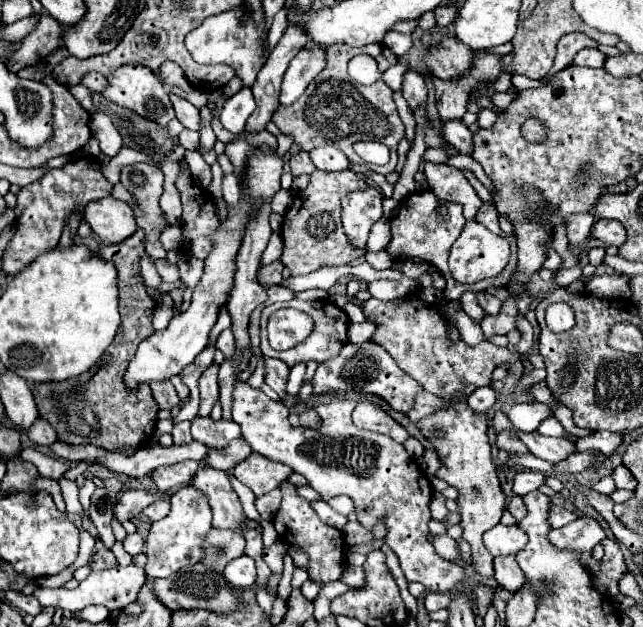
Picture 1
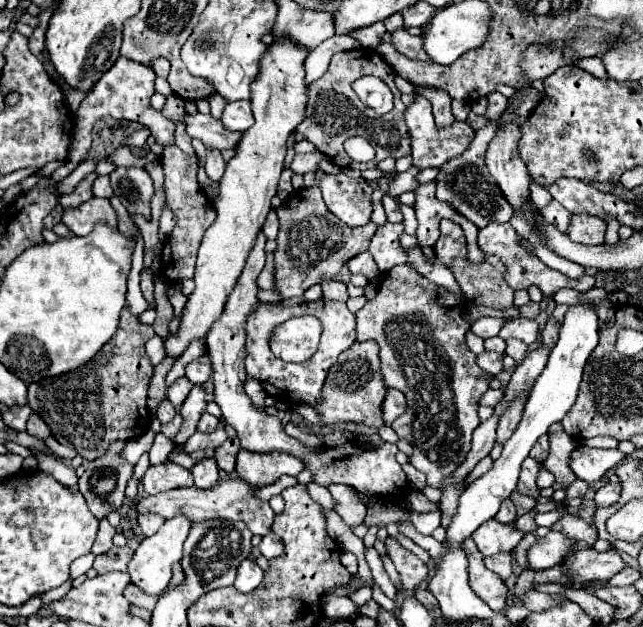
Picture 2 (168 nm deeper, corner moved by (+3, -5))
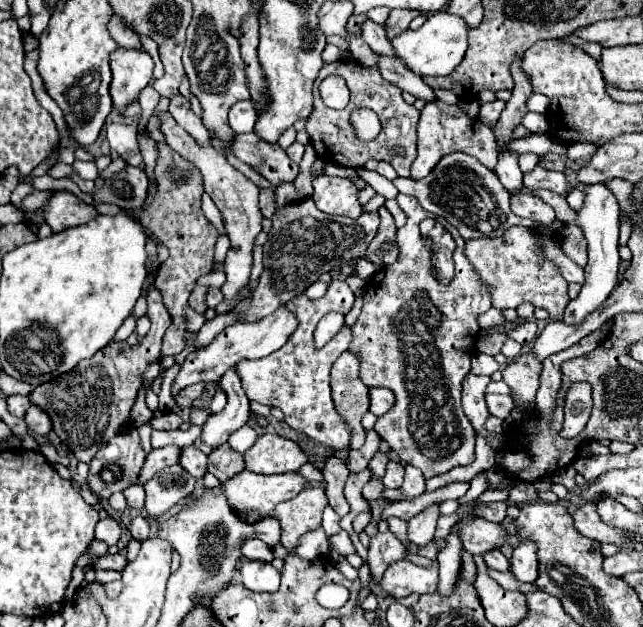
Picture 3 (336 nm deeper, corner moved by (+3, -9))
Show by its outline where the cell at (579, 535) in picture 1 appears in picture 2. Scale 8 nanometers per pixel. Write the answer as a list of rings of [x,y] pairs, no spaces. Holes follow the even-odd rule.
[[[550,531],[546,537],[540,537],[538,543],[528,551],[528,567],[530,569],[546,569],[562,563],[562,559],[574,547],[574,539],[566,539],[562,533]]]

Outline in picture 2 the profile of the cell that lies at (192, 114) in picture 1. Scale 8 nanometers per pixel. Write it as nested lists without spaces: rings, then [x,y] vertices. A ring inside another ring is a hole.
[[[184,115],[184,125],[186,125],[186,133],[190,137],[200,139],[208,149],[234,149],[238,139],[242,137],[242,133],[232,133],[226,131],[220,119],[214,119],[212,115]]]

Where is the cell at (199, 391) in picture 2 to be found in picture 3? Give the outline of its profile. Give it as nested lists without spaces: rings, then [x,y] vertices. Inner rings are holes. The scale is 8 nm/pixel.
[[[168,445],[168,447],[162,447],[162,449],[152,449],[146,455],[146,461],[142,465],[142,471],[140,471],[136,483],[144,485],[148,479],[154,477],[156,471],[160,471],[160,469],[164,469],[168,465],[176,465],[178,455],[180,455],[180,447],[176,447],[176,445]]]

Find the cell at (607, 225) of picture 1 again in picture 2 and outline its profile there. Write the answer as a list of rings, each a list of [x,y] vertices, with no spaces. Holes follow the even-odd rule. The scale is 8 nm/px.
[[[574,215],[568,237],[584,245],[602,245],[606,235],[606,221],[592,215]]]

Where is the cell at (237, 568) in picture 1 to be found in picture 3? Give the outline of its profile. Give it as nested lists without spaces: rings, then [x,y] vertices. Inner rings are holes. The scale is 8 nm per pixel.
[[[246,561],[240,567],[240,575],[242,575],[242,583],[254,593],[276,591],[280,585],[280,573],[272,567],[272,563]]]

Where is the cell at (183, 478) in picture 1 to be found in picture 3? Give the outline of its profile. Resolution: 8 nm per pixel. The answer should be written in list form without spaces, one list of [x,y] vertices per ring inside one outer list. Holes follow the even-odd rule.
[[[180,465],[164,467],[146,485],[146,513],[150,519],[166,513],[196,491],[196,479]]]

